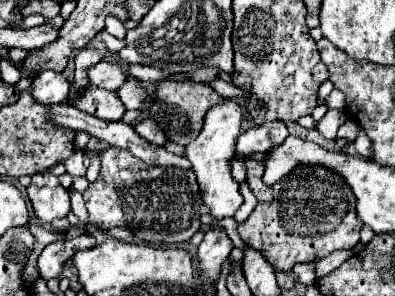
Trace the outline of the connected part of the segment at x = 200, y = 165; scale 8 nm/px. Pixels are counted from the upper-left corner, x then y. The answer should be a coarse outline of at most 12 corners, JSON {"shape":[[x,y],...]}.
{"shape":[[225,99],[209,109],[187,159],[213,217],[243,205],[229,157],[243,121]]}

